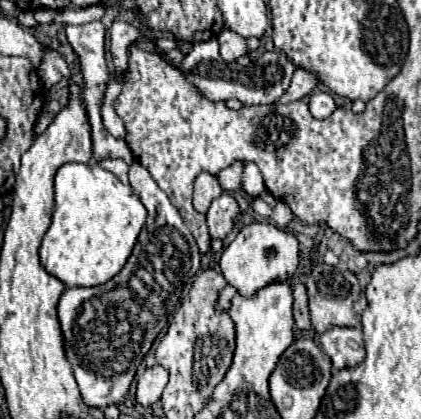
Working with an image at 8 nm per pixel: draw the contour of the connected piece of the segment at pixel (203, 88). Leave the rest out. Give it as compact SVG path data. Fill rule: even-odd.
M217 40L195 44L193 50L189 54L185 54L183 62L177 68L201 92L201 96L205 96L207 100L227 102L229 98L237 98L245 106L253 106L253 104L275 104L275 102L279 102L281 94L289 88L291 76L295 72L293 62L283 52L279 52L279 50L265 52L249 68L245 68L245 66L241 66L237 62L229 64L229 62L221 60Z

